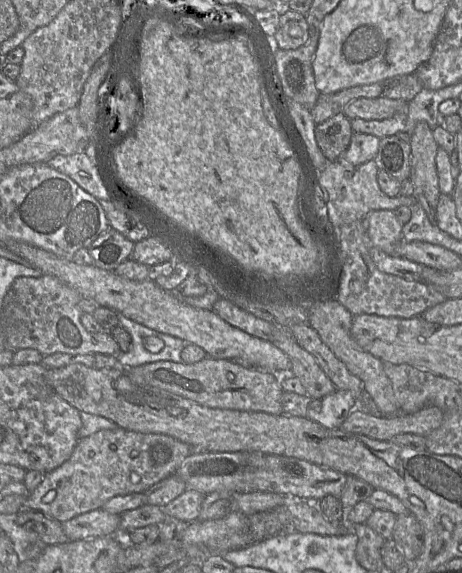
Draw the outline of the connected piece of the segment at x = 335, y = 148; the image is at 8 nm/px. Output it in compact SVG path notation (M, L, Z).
M343 113L316 125L315 138L324 156L330 162L338 160L348 148L353 135L351 120Z

